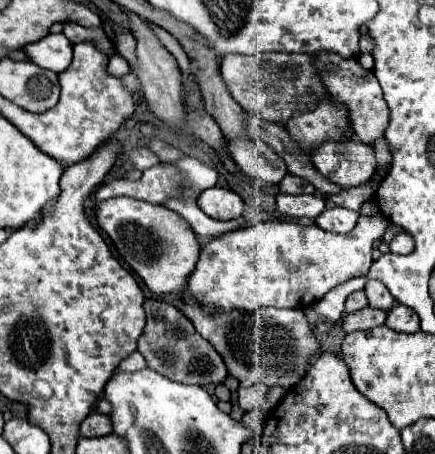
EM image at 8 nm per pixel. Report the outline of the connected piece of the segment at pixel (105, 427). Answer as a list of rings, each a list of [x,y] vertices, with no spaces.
[[[90,414],[80,424],[80,436],[84,436],[84,438],[106,436],[110,432],[112,432],[110,416],[104,416],[104,414]]]

